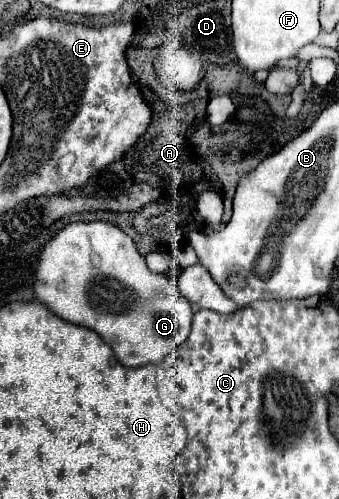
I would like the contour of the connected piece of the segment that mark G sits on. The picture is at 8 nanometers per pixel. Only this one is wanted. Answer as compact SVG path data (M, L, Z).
M94 220L68 224L44 246L36 268L34 300L44 304L62 320L86 326L100 334L126 368L162 362L190 334L192 310L182 292L178 292L178 284L174 284L166 274L150 272L132 238L110 222Z

